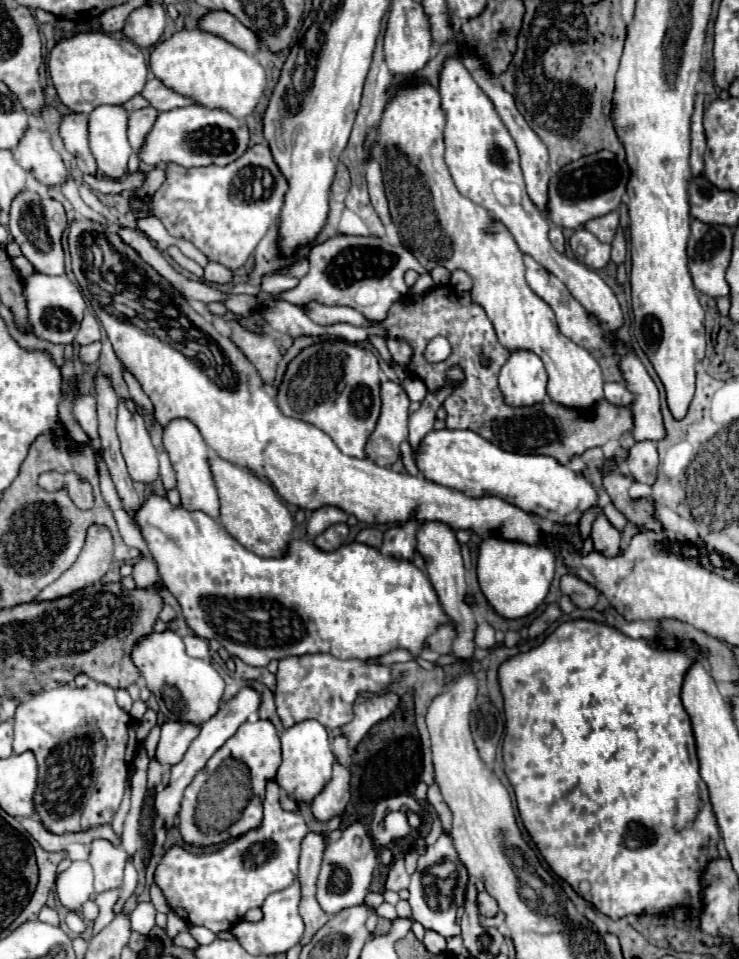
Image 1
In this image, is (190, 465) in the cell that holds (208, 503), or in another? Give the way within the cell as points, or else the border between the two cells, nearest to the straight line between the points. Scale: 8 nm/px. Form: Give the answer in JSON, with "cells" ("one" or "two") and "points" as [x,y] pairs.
{"cells":"one","points":[[196,484]]}

